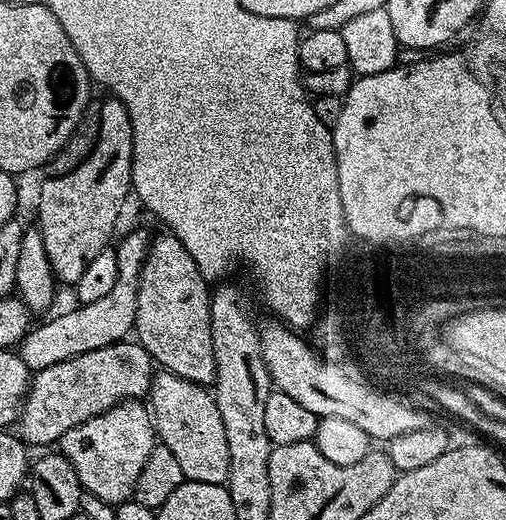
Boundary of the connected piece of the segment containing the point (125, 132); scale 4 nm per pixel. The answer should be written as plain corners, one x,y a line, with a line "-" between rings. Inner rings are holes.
106,101
100,113
99,139
95,142
89,156
74,171
64,176
43,178
42,192
38,195
38,220
36,226
44,239
44,250
48,253
48,261
54,270
54,278
59,284
77,285
80,277
88,269
90,262
105,247
111,246
115,238
114,226
119,207
132,195
130,174
134,160
134,134
130,114
124,105
117,101

